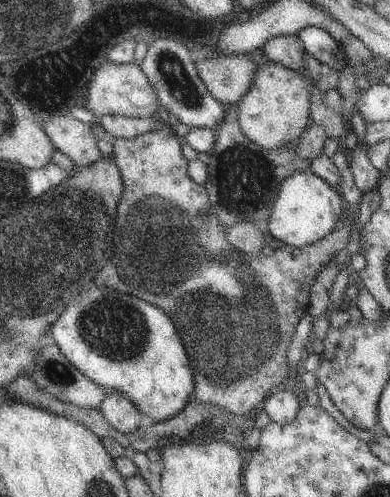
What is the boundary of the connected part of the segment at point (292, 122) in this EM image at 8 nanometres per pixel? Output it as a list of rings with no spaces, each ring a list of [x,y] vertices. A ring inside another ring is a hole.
[[[268,60],[257,66],[253,74],[253,84],[245,92],[245,96],[238,103],[238,122],[241,132],[254,144],[265,148],[265,150],[281,150],[283,146],[300,140],[303,131],[309,127],[311,114],[311,82],[307,82],[301,72],[283,66],[283,62]]]

